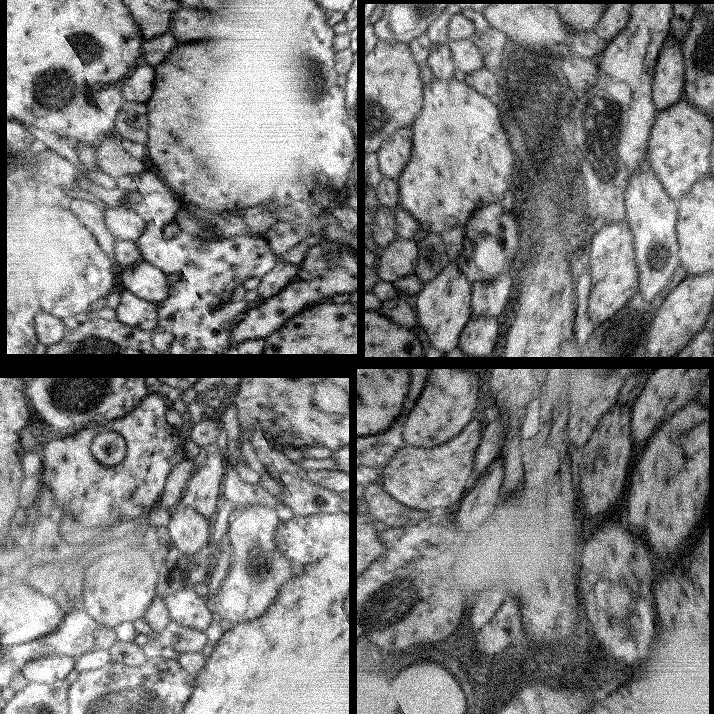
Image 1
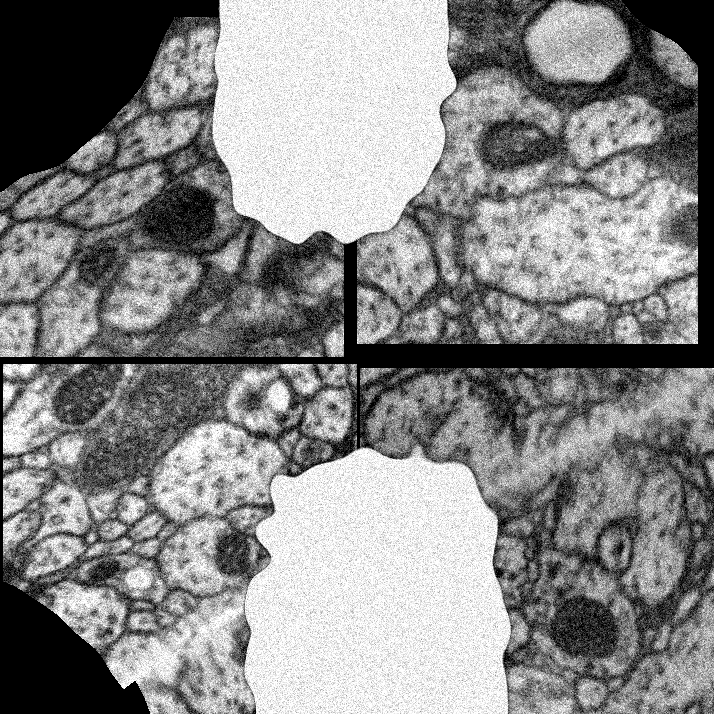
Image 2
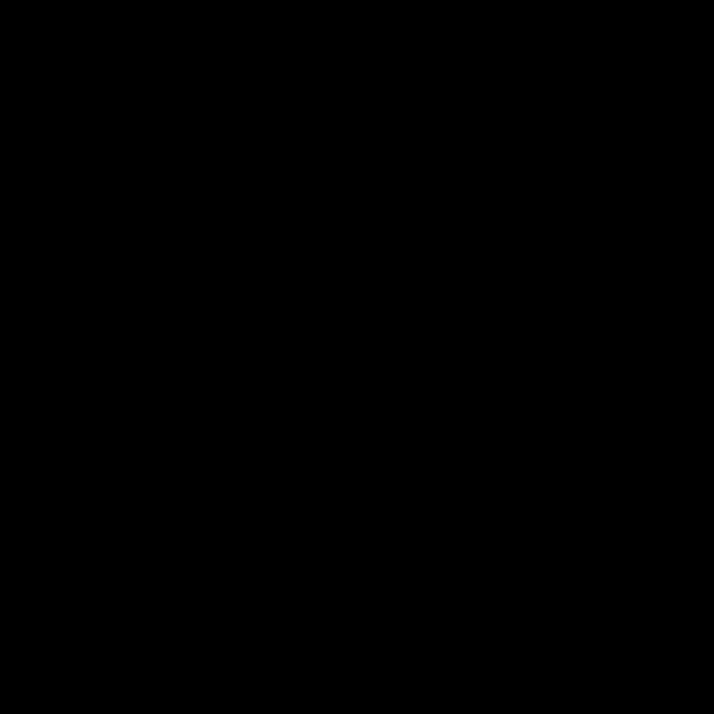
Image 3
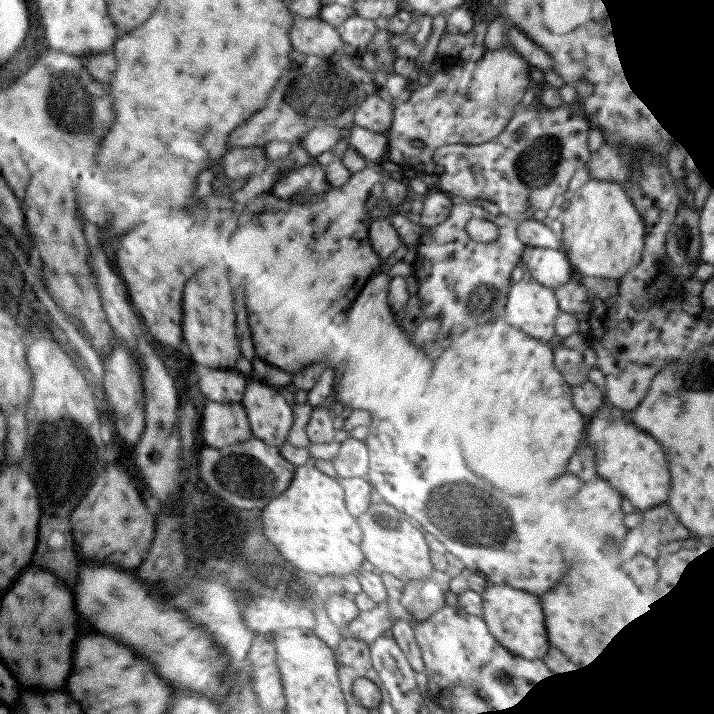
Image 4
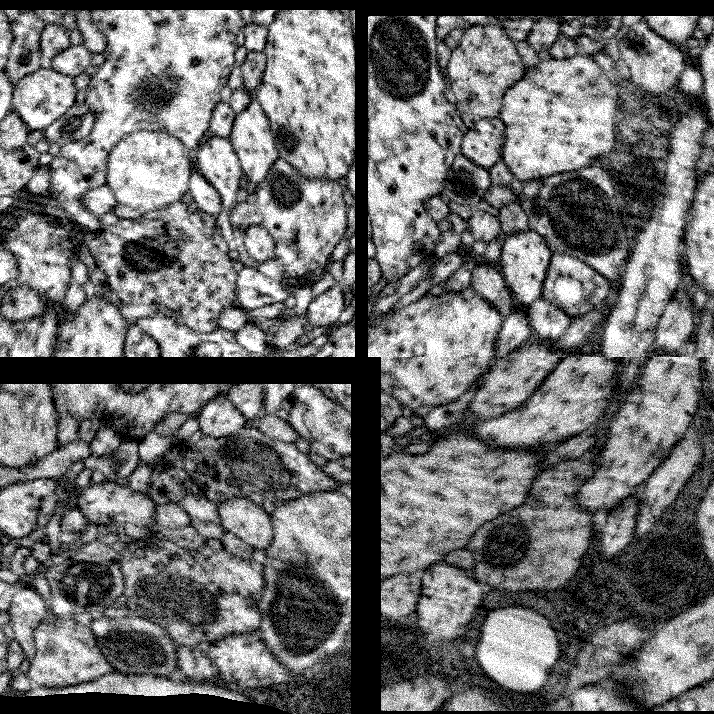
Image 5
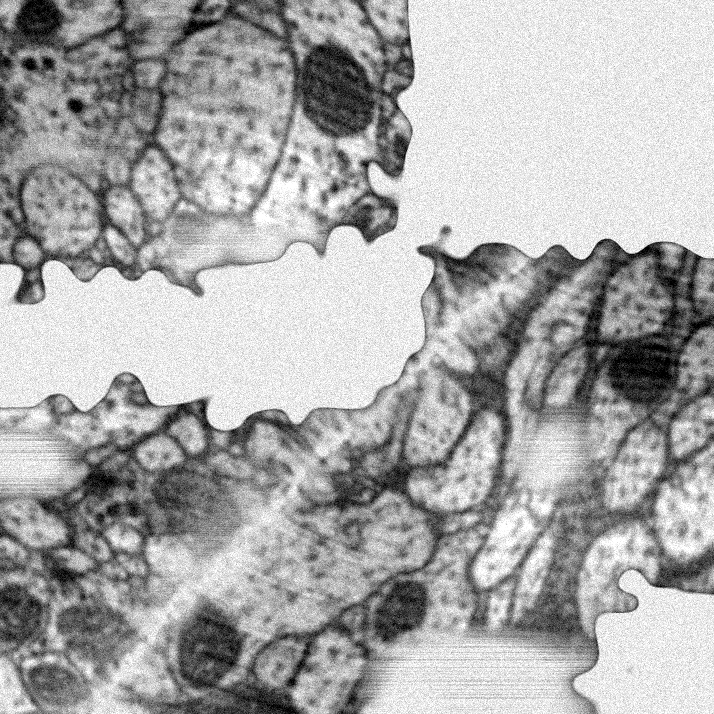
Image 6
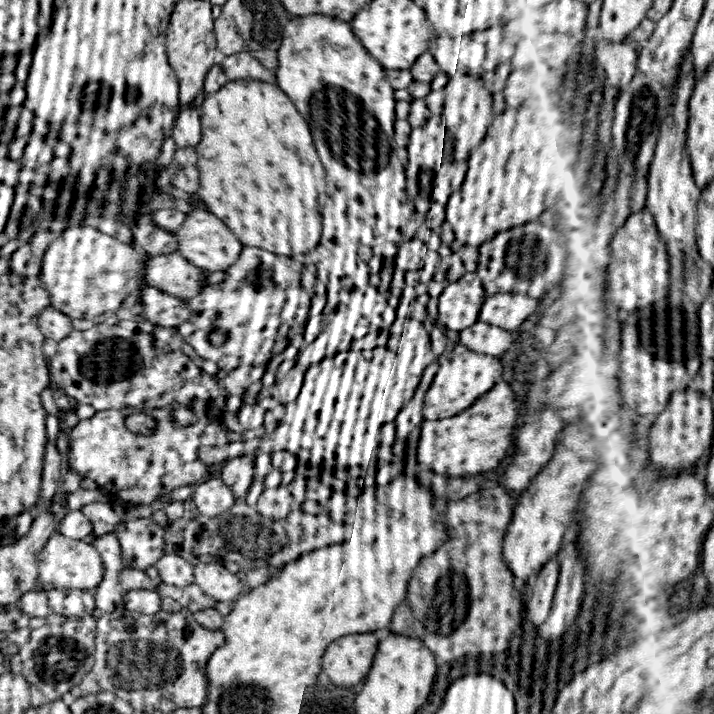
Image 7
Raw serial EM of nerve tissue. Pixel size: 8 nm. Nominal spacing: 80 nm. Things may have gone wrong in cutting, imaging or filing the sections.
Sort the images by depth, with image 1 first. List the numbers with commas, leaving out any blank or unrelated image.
1, 2, 7, 4, 6, 5

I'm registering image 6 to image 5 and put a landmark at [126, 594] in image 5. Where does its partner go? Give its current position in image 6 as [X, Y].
[54, 628]

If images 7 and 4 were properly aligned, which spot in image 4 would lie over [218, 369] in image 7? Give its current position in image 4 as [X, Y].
[458, 204]

